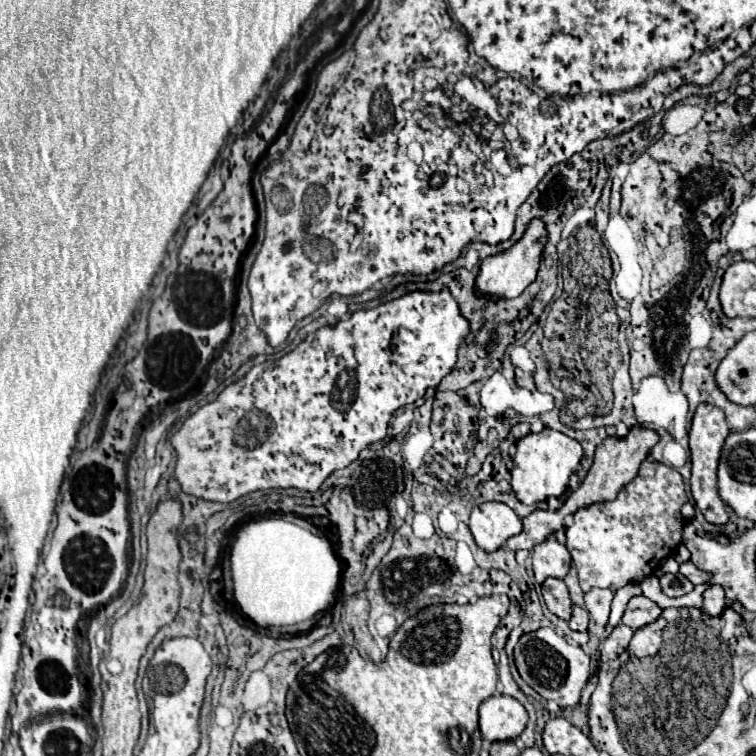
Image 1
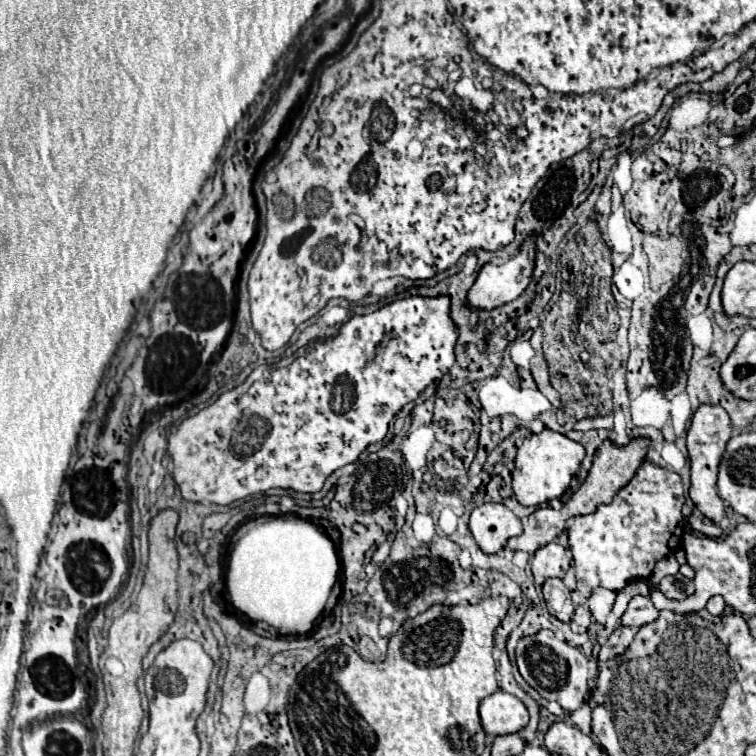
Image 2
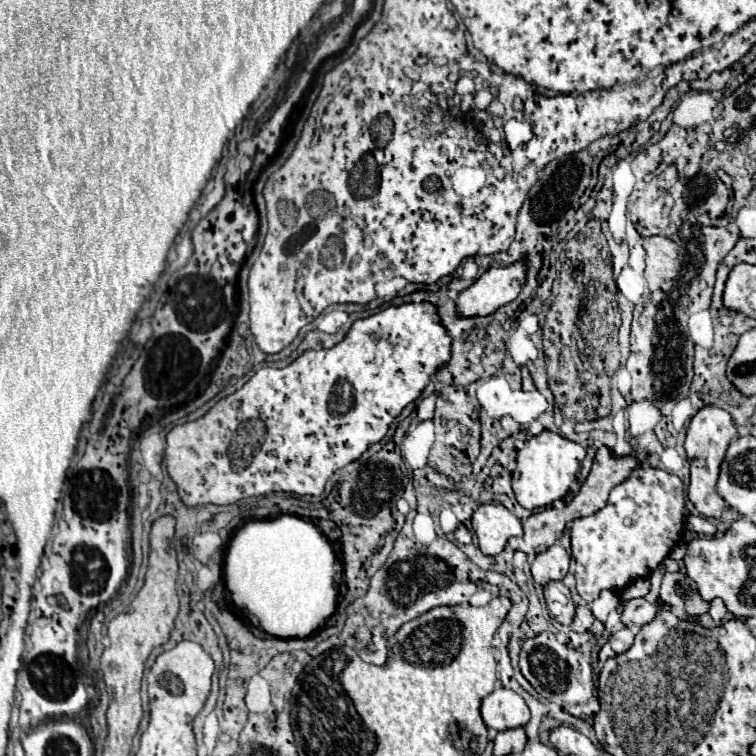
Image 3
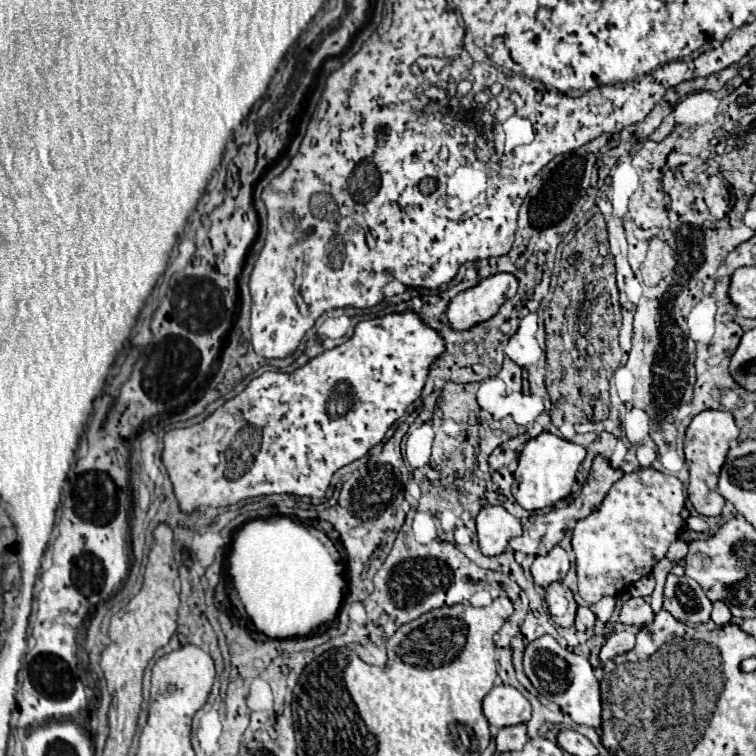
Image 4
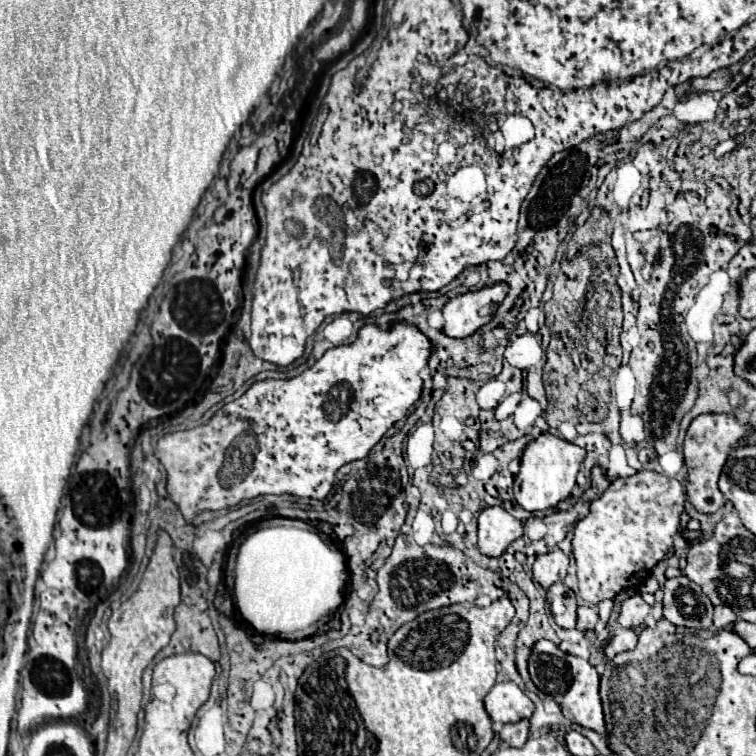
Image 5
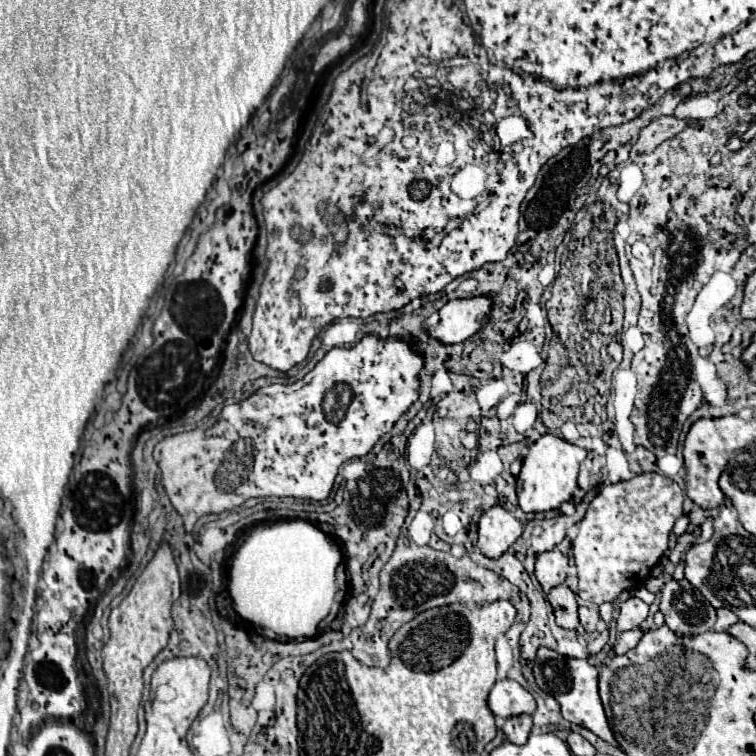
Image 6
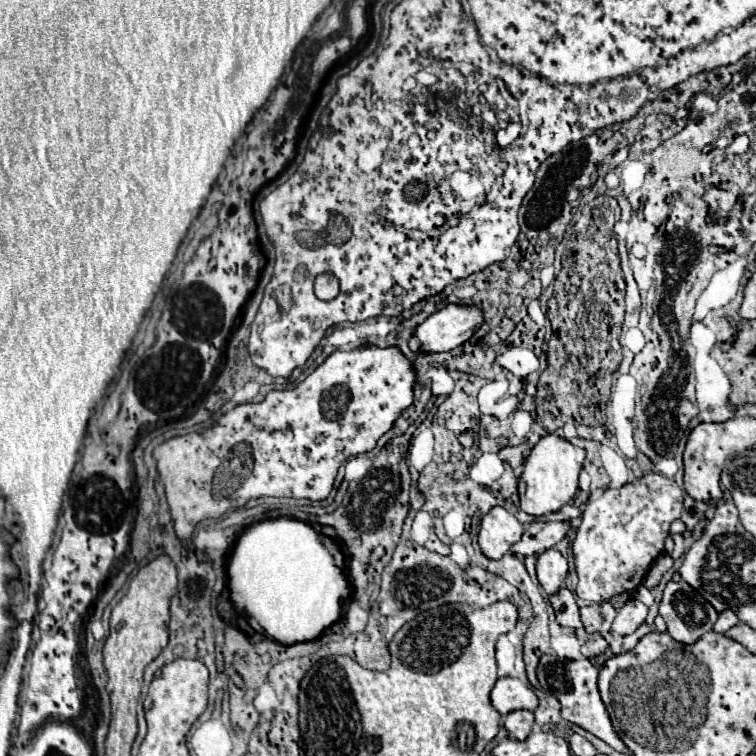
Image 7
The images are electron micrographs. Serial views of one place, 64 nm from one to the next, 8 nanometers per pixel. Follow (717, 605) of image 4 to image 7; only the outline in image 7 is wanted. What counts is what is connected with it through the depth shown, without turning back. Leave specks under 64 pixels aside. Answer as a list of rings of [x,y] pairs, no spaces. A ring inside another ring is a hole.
[[[724,610],[724,612],[720,612],[718,622],[714,624],[714,632],[726,632],[728,628],[736,626],[738,622],[740,622],[740,620],[738,620],[738,616],[736,616],[732,610]]]

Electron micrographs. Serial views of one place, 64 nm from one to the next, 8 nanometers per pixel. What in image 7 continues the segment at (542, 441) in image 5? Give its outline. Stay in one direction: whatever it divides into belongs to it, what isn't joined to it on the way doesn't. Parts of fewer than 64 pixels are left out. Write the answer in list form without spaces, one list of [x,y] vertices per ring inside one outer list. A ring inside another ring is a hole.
[[[546,434],[532,448],[530,456],[524,462],[524,472],[518,482],[520,508],[532,516],[544,516],[560,510],[564,504],[572,502],[578,492],[578,474],[582,470],[586,452],[558,434]]]

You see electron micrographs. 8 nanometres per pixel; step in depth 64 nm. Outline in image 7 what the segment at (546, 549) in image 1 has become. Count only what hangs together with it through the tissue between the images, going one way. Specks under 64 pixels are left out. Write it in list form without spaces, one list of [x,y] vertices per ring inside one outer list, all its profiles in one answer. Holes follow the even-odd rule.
[[[546,550],[538,556],[536,576],[548,596],[562,588],[566,574],[568,574],[568,560],[558,550]]]

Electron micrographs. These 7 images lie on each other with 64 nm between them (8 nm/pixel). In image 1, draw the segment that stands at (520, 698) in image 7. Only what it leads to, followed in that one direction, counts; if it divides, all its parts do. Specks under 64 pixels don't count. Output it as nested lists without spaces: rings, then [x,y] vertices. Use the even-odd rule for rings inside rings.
[[[492,696],[480,706],[480,732],[488,742],[514,740],[528,724],[526,708],[510,696]]]

